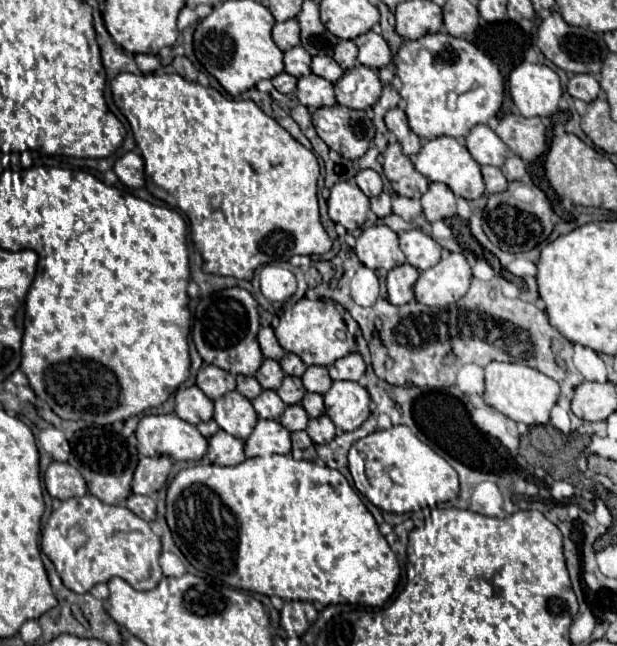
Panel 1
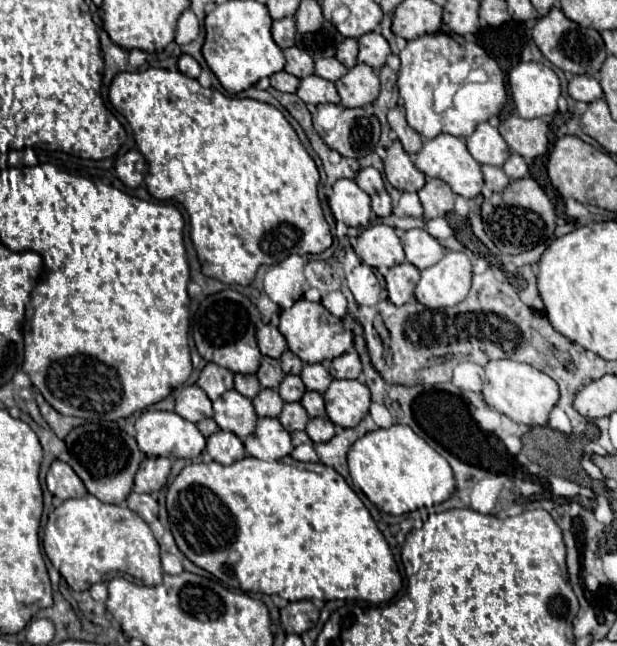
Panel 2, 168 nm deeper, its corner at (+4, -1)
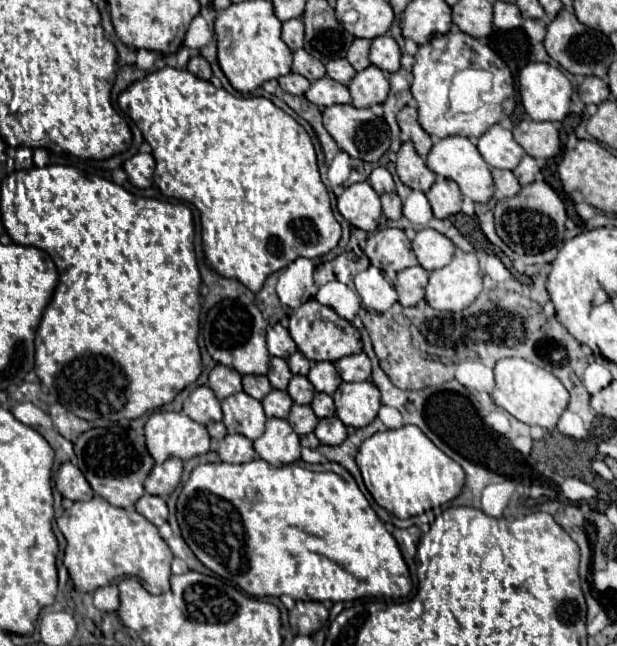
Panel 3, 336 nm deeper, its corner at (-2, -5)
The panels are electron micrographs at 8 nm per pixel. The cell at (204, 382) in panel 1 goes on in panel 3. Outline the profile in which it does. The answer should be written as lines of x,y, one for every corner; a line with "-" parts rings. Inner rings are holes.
215,365
209,373
209,387
217,395
217,399
223,401
225,397
241,391
241,375
225,365

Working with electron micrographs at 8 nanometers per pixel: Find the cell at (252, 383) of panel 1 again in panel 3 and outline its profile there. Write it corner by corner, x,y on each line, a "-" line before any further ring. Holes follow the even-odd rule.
245,375
243,377
243,391
257,401
261,401
273,387
269,385
269,379
265,375

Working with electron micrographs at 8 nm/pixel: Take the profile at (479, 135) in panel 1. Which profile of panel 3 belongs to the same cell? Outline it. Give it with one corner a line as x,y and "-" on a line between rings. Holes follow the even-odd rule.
493,125
487,133
479,137
477,149
487,165
497,169
515,169
523,157
523,149
513,139
511,131
501,125

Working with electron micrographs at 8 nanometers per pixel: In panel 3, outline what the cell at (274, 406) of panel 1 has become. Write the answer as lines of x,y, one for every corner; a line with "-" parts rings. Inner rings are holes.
273,389
263,401
263,409
265,409
265,415
267,417
279,417
279,419
287,419
289,411
291,411
291,397
287,391
277,391

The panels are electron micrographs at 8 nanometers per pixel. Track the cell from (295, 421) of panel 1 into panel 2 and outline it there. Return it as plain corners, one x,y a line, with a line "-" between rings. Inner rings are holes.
285,403
283,411
279,415
279,421
291,433
291,431
305,429
305,425
309,421
309,415
307,415
307,411
301,403

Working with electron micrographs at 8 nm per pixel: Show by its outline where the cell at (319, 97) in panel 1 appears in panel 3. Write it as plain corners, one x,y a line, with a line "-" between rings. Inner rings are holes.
323,77
323,79
317,79
311,89
305,93
305,97
317,105
317,107
331,107
335,103
351,103
351,95
349,95
349,89
329,77

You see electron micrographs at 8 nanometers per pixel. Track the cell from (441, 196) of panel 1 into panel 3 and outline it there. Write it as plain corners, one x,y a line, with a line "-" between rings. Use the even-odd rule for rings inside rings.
439,177
435,181
435,185
425,195
427,195
431,209
433,209
433,215
437,219
447,219
449,215
455,215
461,211
463,195
461,195
457,183
451,179

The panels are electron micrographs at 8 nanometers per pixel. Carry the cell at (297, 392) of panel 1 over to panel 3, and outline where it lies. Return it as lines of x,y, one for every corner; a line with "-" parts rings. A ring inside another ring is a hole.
293,375
293,379
289,381
289,387
287,387
287,393
291,395
291,399
299,405
309,405
313,401
313,395
315,395
315,389
313,385
309,383
307,377
303,375

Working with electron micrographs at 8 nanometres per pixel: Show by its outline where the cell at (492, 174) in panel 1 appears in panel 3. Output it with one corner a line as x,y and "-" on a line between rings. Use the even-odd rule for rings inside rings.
491,169
493,173
493,181
495,181
495,189
503,193
503,197
513,197
515,193
519,193
519,181
515,179
515,175
511,171
505,169

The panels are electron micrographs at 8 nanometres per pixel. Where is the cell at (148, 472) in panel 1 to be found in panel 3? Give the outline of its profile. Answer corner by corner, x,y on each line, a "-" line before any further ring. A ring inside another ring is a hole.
177,457
167,459
161,465
155,465
151,469
149,477
145,479
145,491
149,495
157,495
157,497
171,495
173,489
181,481
181,471
183,471
183,463

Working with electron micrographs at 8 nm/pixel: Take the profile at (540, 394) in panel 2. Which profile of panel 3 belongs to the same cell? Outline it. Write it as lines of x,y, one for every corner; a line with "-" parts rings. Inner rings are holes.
517,357
501,359
495,365
495,389
491,393
491,399
497,407
511,413
515,419
519,419
525,425
539,425
545,429
555,429
561,413
567,409
569,393
565,385
549,371

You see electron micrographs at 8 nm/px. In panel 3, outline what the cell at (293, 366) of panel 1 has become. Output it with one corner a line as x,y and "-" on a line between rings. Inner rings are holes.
295,351
295,353
287,359
287,363
289,363
291,373
295,373
295,375
307,375
309,369
311,369
311,361
309,361
303,353
299,353
299,351

